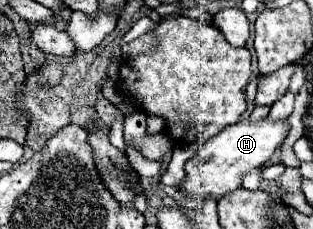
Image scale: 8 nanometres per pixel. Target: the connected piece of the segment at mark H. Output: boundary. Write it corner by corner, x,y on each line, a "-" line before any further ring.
243,119
239,123
233,123
225,127
221,133
217,133
213,139
207,139
203,149
185,163
185,183
181,185
187,193
187,197
195,197
197,201
203,201
207,195
213,199
219,199
221,195
227,195
229,191
235,191
241,187
243,177
255,169
265,165
275,149
283,143
283,139
289,133
289,119
261,119
251,121

